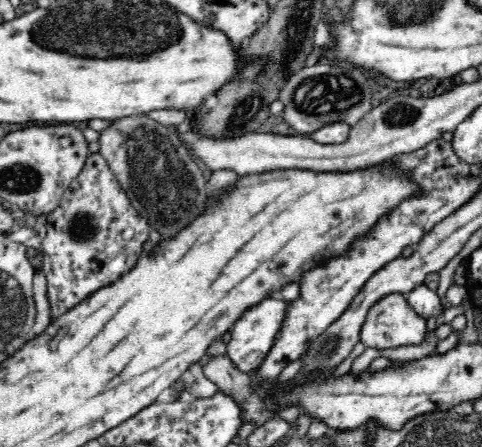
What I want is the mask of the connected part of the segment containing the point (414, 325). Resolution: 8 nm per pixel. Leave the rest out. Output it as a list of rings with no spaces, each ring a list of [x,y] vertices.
[[[388,293],[372,305],[360,331],[361,342],[365,348],[384,350],[384,348],[394,348],[394,346],[420,344],[424,340],[428,328],[432,326],[410,307],[405,293]]]

